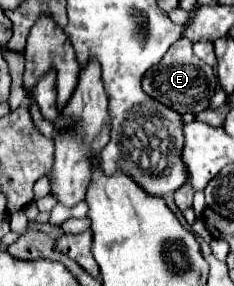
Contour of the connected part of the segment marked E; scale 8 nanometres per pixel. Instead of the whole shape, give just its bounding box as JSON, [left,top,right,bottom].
[142,38,218,114]

